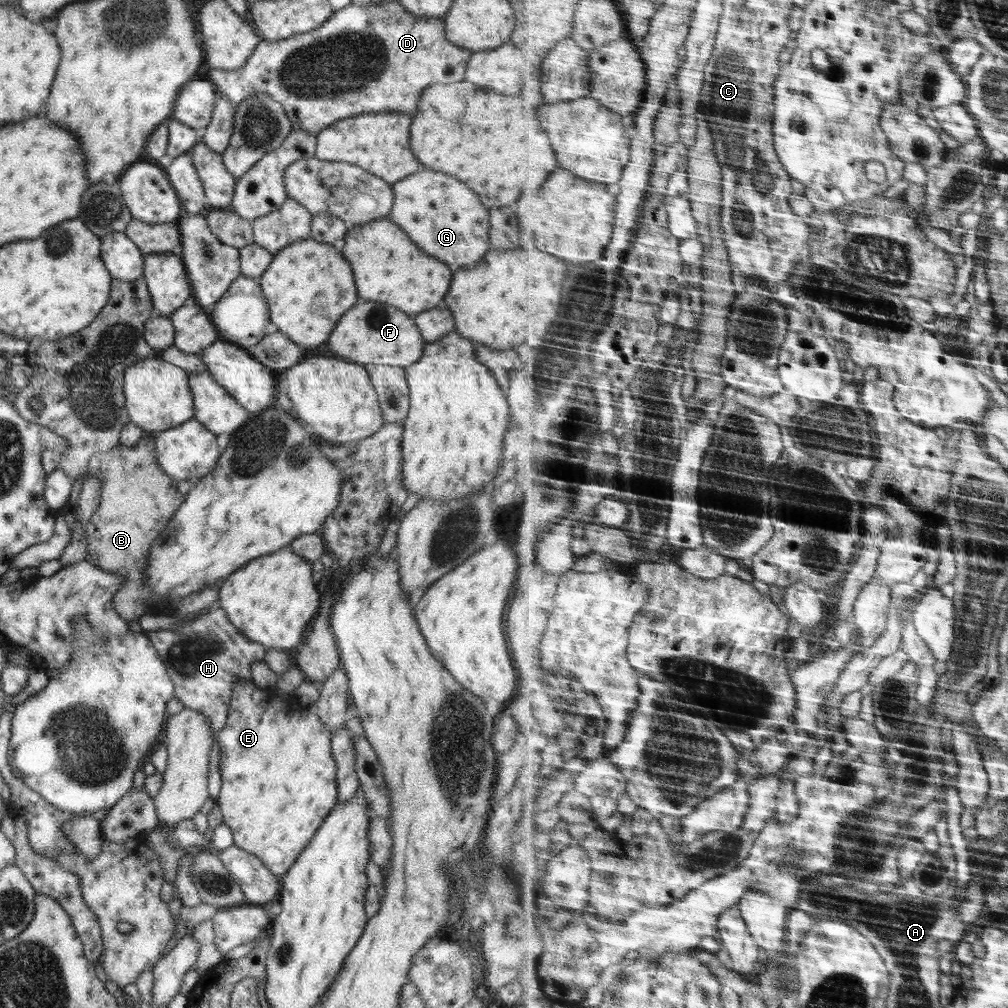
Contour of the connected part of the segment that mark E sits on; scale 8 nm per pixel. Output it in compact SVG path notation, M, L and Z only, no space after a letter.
M236 681L234 689L232 689L232 698L230 700L230 709L228 709L228 717L226 725L217 733L217 743L220 749L220 775L221 775L221 790L216 797L219 809L223 814L223 823L230 827L233 834L234 844L238 848L242 848L257 856L266 868L269 868L274 876L282 876L295 863L302 849L312 840L324 819L332 812L332 809L337 805L338 793L338 771L333 753L331 752L332 734L328 727L318 719L316 712L312 714L310 710L306 710L306 714L300 710L300 706L294 708L296 712L292 712L290 718L290 702L284 698L278 698L278 694L272 690L260 689L254 682Z

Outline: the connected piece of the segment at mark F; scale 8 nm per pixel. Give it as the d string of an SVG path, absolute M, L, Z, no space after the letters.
M370 301L362 302L342 315L327 338L327 348L344 361L406 368L418 362L426 350L426 342L414 322L414 316L394 306Z

